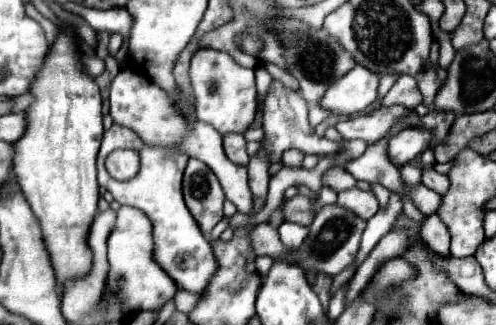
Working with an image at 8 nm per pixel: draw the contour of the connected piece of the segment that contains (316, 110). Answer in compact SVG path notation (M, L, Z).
M310 106L310 114L308 116L310 116L310 126L316 128L322 120L326 120L330 116L330 112L324 110L324 108L320 108L320 106Z

